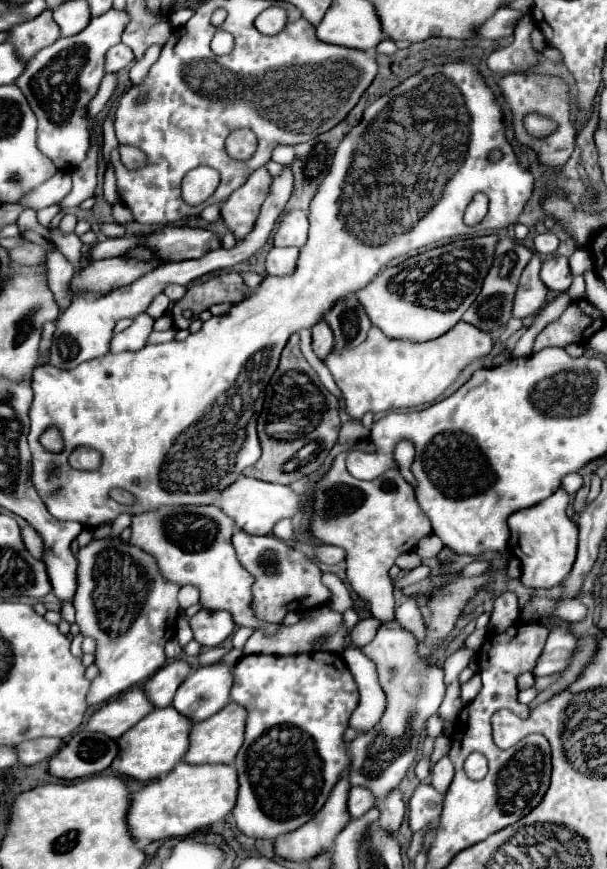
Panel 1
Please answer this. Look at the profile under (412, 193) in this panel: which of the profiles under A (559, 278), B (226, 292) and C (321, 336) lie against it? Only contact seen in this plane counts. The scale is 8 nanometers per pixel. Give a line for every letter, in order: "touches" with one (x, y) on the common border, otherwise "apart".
A: apart
B: touches (244, 299)
C: touches (314, 324)

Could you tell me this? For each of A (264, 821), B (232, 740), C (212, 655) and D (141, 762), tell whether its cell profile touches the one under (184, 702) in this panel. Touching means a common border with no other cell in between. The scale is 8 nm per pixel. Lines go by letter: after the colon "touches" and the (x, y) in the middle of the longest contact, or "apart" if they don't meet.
A: touches (233, 682)
B: touches (212, 714)
C: touches (211, 662)
D: touches (182, 713)

